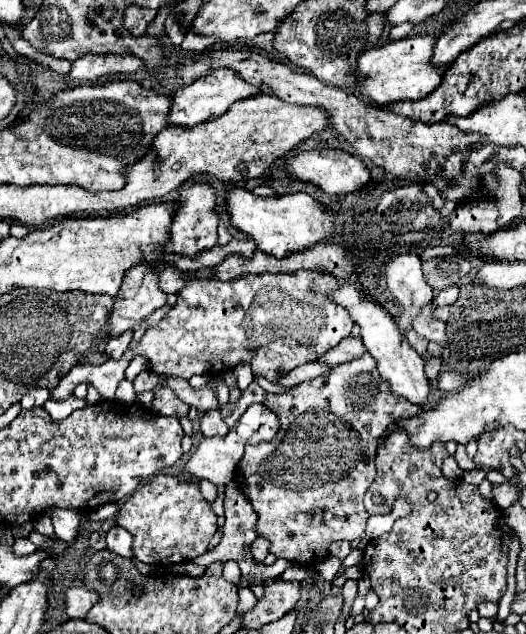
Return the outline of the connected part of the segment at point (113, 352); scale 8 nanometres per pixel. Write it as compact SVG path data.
M127 331L127 333L123 333L121 337L109 339L109 341L107 341L107 347L105 347L107 357L111 357L111 359L115 359L115 361L119 361L119 359L123 357L123 353L127 351L127 345L129 345L131 337L133 337L133 331Z

